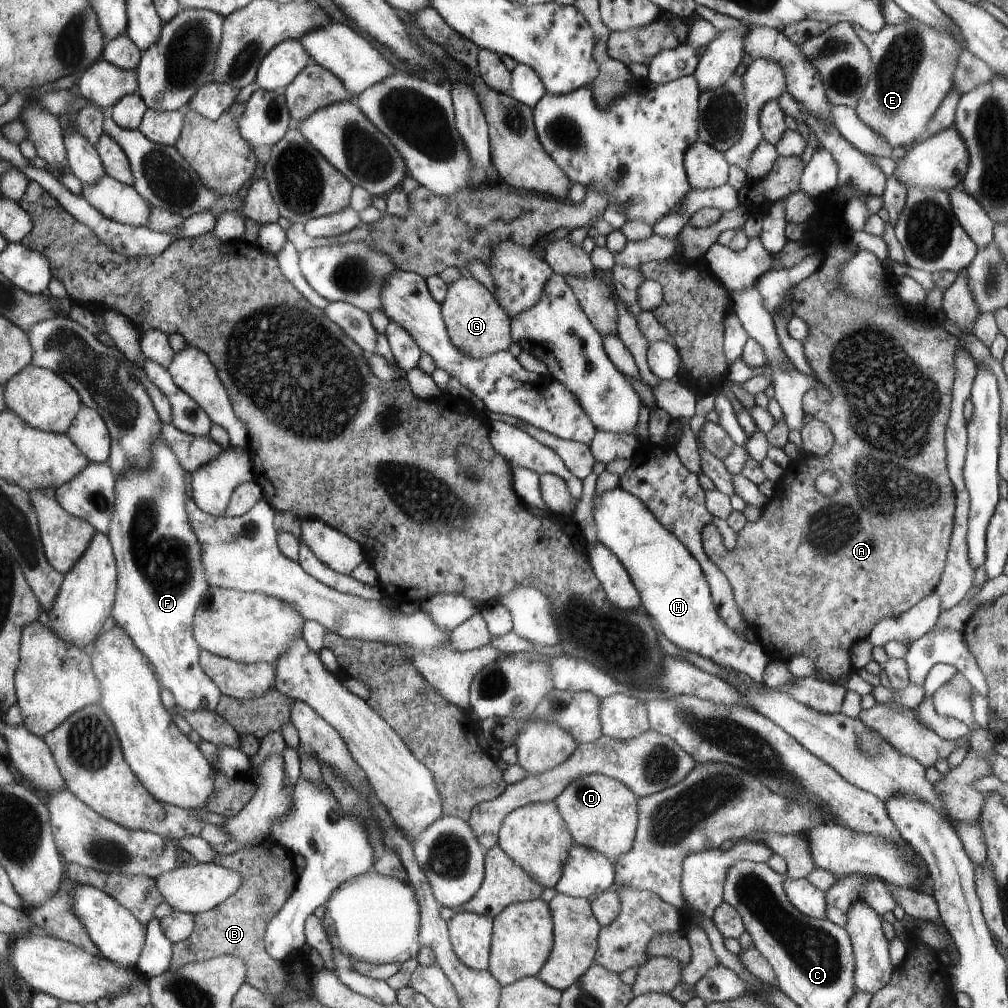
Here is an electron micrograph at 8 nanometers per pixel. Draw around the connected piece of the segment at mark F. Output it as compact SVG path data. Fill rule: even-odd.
M162 431L151 452L154 459L147 469L132 469L118 477L118 500L109 532L119 560L120 588L113 616L118 624L128 629L134 644L150 660L162 688L172 692L181 709L190 712L215 711L222 698L222 690L199 663L202 648L195 639L194 631L196 609L210 585L203 567L203 547L187 513L190 473L180 464L179 457L166 442Z

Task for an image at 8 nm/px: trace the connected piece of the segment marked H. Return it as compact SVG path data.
M620 485L605 490L602 494L595 492L592 502L593 517L597 524L597 540L607 546L624 565L639 592L641 607L651 616L657 629L679 649L700 655L720 667L747 674L754 681L762 683L762 674L771 661L770 656L763 650L760 643L748 642L744 637L736 634L720 618L712 603L711 586L706 574L683 541L672 531L664 528L664 525L660 524L656 518L655 513L639 497L625 491Z

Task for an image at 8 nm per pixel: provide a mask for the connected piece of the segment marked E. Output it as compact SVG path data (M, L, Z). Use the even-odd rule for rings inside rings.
M910 16L899 25L885 26L877 33L865 31L856 23L852 23L852 28L869 48L873 60L872 76L856 105L856 114L864 124L880 133L892 148L910 148L950 94L959 52L964 50L964 45L951 33L940 33Z

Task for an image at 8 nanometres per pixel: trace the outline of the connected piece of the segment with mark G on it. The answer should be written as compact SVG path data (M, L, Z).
M460 277L448 285L442 313L452 344L476 359L507 351L514 342L511 337L511 317L491 290L480 281Z

